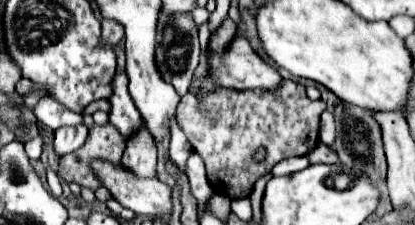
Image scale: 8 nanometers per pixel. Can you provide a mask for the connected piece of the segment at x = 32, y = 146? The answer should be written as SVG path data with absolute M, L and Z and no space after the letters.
M33 137L33 139L29 139L27 143L25 143L25 151L27 151L27 157L31 159L31 161L35 161L35 159L39 159L39 155L41 155L41 139L39 137Z

